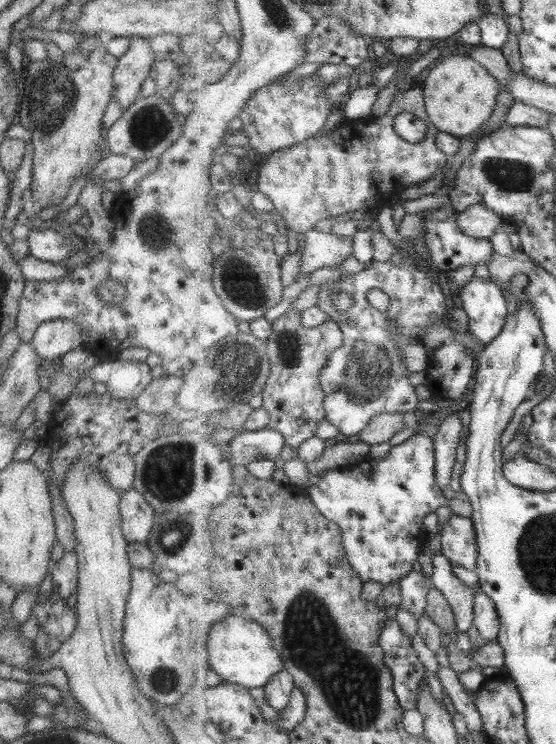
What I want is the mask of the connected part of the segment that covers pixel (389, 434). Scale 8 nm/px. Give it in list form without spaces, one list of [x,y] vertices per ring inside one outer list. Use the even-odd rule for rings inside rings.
[[[384,413],[374,417],[360,434],[356,437],[360,442],[369,445],[379,445],[381,443],[389,443],[389,440],[403,430],[404,414]]]

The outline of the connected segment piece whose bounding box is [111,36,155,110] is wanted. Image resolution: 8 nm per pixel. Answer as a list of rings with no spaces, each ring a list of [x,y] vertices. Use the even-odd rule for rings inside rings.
[[[139,36],[128,39],[127,50],[118,58],[112,72],[111,98],[121,105],[122,110],[139,98],[139,87],[148,77],[154,61],[148,39]]]

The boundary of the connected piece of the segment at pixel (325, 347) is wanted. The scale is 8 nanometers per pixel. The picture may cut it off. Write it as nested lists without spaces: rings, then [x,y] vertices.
[[[290,307],[272,322],[272,333],[267,340],[272,368],[262,394],[263,407],[270,414],[269,428],[279,431],[285,436],[287,445],[296,450],[309,438],[315,438],[319,425],[327,420],[322,371],[327,368],[331,353],[344,343],[344,334],[337,321],[329,320],[311,328],[303,324],[302,313]]]

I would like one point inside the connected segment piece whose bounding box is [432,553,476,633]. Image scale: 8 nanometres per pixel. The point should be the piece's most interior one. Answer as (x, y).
(461, 597)

